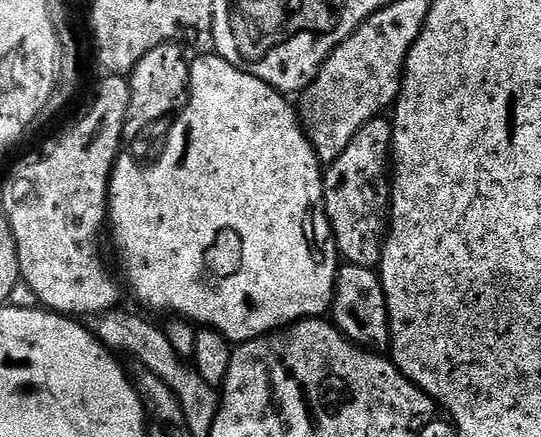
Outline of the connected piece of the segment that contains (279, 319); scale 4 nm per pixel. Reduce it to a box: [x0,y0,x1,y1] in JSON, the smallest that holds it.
[108,56,340,342]

